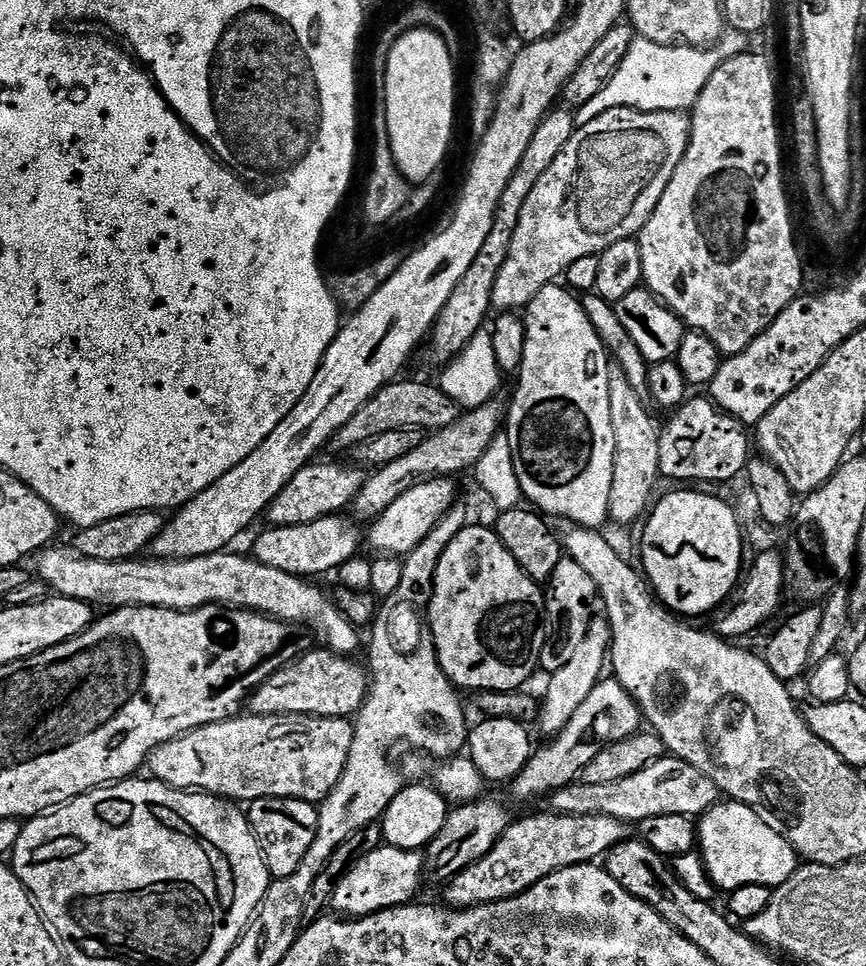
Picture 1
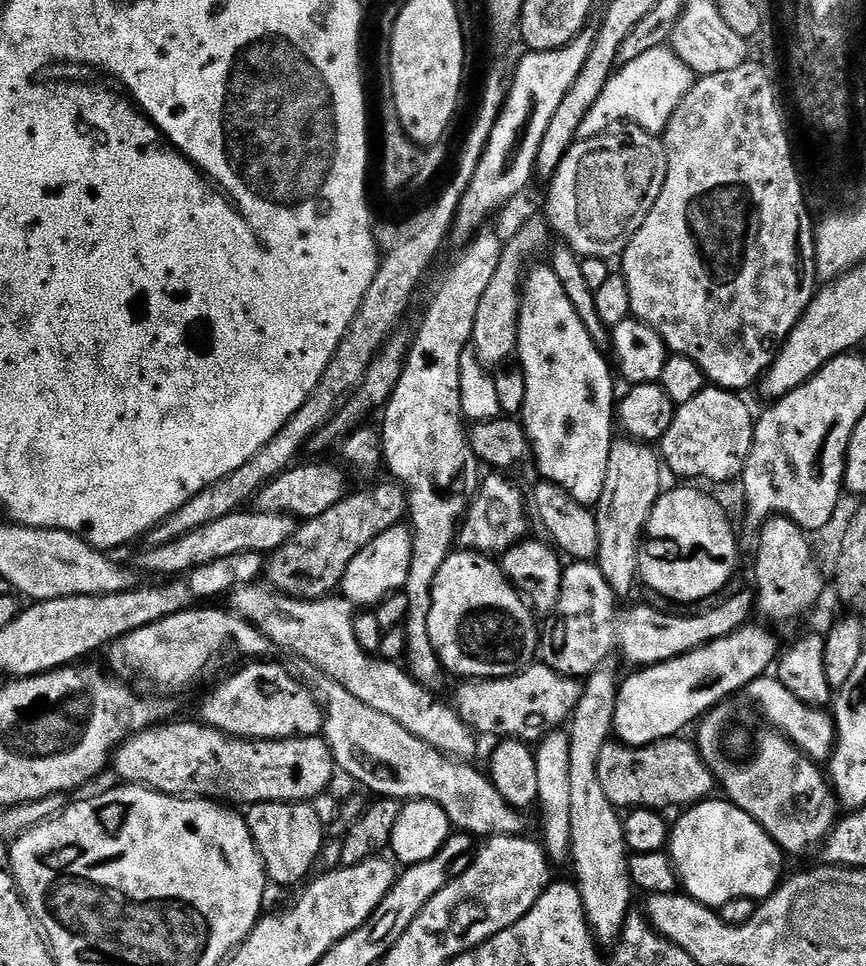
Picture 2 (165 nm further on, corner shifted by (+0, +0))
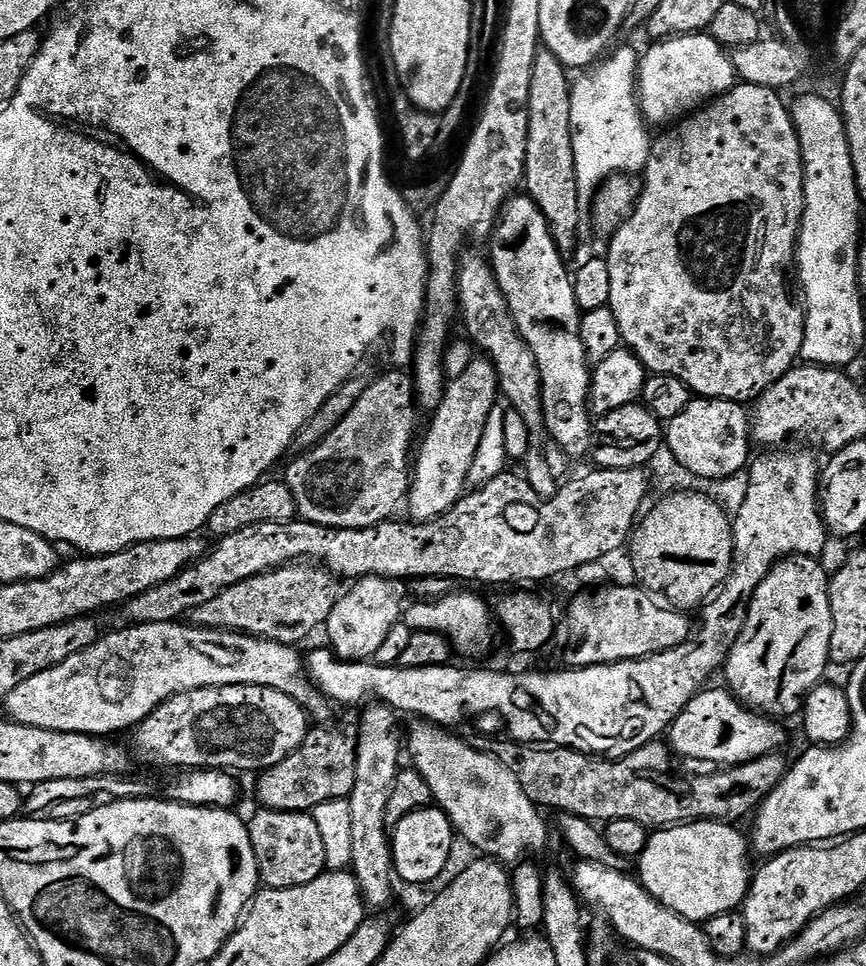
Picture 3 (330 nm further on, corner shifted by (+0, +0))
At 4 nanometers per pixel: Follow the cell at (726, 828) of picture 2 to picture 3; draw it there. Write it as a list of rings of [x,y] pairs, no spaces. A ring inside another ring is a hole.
[[[693,820],[653,831],[648,837],[646,850],[638,857],[640,883],[661,906],[674,910],[687,920],[703,922],[723,912],[739,909],[748,896],[754,872],[751,867],[748,869],[749,837],[736,828],[739,827],[718,820]]]

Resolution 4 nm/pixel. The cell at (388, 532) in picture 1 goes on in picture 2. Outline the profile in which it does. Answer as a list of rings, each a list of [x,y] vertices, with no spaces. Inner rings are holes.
[[[397,526],[378,534],[370,546],[362,546],[354,554],[354,562],[346,566],[346,574],[340,579],[339,591],[343,599],[360,610],[375,609],[387,596],[395,596],[406,586],[412,557],[412,534],[407,527]]]

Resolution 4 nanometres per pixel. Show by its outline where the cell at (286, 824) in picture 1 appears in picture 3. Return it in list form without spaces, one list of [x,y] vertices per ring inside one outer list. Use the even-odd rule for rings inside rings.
[[[260,810],[253,820],[247,821],[250,842],[254,846],[254,854],[258,862],[261,881],[269,888],[293,888],[306,886],[306,882],[314,882],[326,870],[328,859],[322,842],[322,834],[318,834],[318,826],[314,818],[307,812],[270,812]]]

